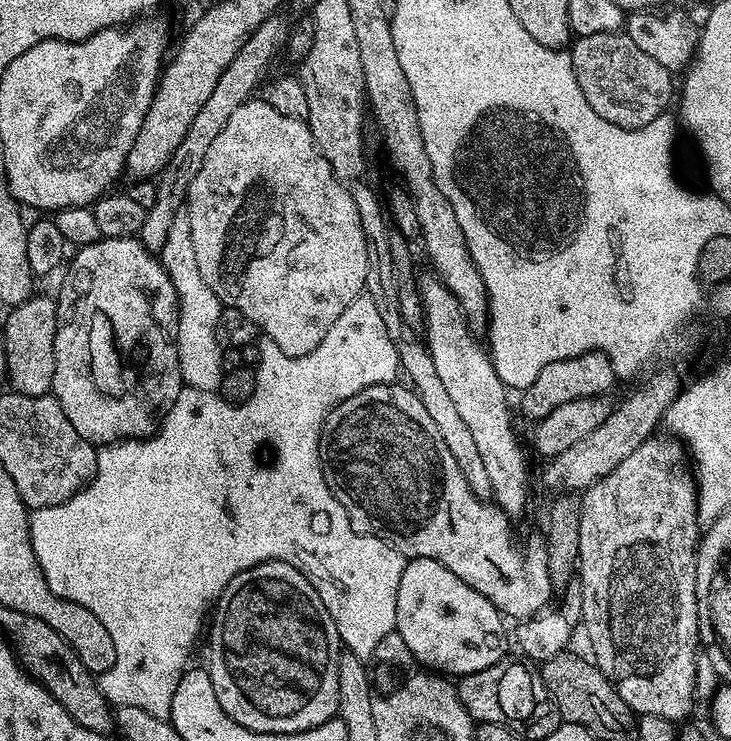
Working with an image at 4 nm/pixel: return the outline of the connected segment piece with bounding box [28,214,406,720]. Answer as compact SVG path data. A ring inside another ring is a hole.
M181 214L174 218L174 226L166 237L166 246L162 246L158 255L166 274L170 274L170 282L174 282L174 290L178 298L180 311L178 314L178 366L181 381L187 386L181 387L174 406L170 406L166 418L153 436L142 440L121 440L119 444L103 445L97 451L97 468L92 480L87 481L84 487L75 492L66 502L58 506L35 509L28 522L28 533L32 549L38 558L38 566L42 566L42 574L55 596L69 602L78 602L78 606L86 606L86 610L90 610L90 614L94 614L94 618L98 618L98 622L106 626L106 630L130 630L122 636L114 637L114 640L134 640L134 644L126 648L122 648L122 644L114 644L116 656L107 665L108 669L102 674L99 673L98 676L102 695L113 706L138 706L139 709L146 710L158 719L168 720L174 690L178 690L178 682L185 669L189 667L188 655L196 644L196 635L199 634L200 627L203 624L205 627L206 613L220 599L224 588L239 572L264 564L267 560L281 560L294 566L303 576L307 576L314 590L318 590L318 598L322 598L330 618L334 618L334 626L340 635L341 645L347 651L353 652L358 659L368 662L375 657L378 642L382 642L382 638L386 638L386 634L390 634L395 629L398 586L402 582L402 570L406 557L385 540L379 540L373 536L362 536L352 529L352 519L348 517L348 511L338 502L338 498L334 498L334 494L326 486L324 470L320 462L322 425L324 417L332 411L333 406L375 384L393 383L401 371L398 350L386 330L386 322L382 322L382 314L378 314L378 306L371 295L365 294L354 302L350 302L350 306L342 310L338 322L330 326L326 338L322 338L322 342L310 354L287 356L272 340L261 339L258 344L260 365L255 365L254 368L256 374L254 394L244 404L227 404L219 394L213 394L219 389L224 377L220 357L222 349L216 340L218 314L222 305L214 294L214 290L206 286L206 278L202 278L202 270L198 270L198 257L194 254L194 238L190 234L187 215Z

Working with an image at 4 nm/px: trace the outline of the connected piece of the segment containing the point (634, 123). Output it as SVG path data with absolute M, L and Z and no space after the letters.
M623 31L581 36L571 45L570 51L574 74L578 78L578 86L582 86L582 94L586 94L586 102L590 102L594 114L606 118L606 122L619 128L641 128L669 111L668 103L671 100L673 103L674 100L673 73L668 72L666 66L654 62L654 58L645 54L636 43L630 42L630 38Z

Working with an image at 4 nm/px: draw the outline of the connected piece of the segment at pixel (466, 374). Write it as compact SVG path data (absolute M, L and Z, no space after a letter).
M421 275L418 280L422 306L424 307L423 337L426 339L428 353L434 362L434 370L438 370L438 378L442 386L446 386L446 394L450 394L454 407L458 409L458 415L466 421L466 427L470 429L470 435L474 443L478 445L478 451L486 474L490 478L491 499L497 508L501 508L509 518L517 518L528 508L528 464L524 461L524 452L516 445L516 434L512 430L512 412L508 409L509 389L503 382L492 365L492 357L486 351L485 345L478 341L477 333L468 325L466 314L454 296L446 287L439 275Z

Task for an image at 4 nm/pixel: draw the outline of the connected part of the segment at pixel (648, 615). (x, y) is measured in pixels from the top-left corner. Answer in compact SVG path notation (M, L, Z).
M656 439L642 442L642 446L628 458L622 458L606 478L591 484L579 497L578 577L582 582L582 628L588 631L596 667L611 680L612 687L633 713L654 714L681 722L696 704L696 657L702 617L696 593L696 481L680 441Z

